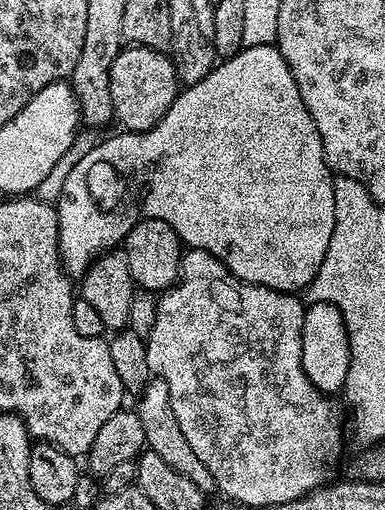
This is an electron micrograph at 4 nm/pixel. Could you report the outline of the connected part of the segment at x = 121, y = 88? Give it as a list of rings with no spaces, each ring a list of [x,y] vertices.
[[[142,45],[122,48],[121,54],[111,63],[111,103],[113,115],[131,133],[145,133],[171,107],[179,92],[177,69],[166,54],[154,49],[144,49]]]

